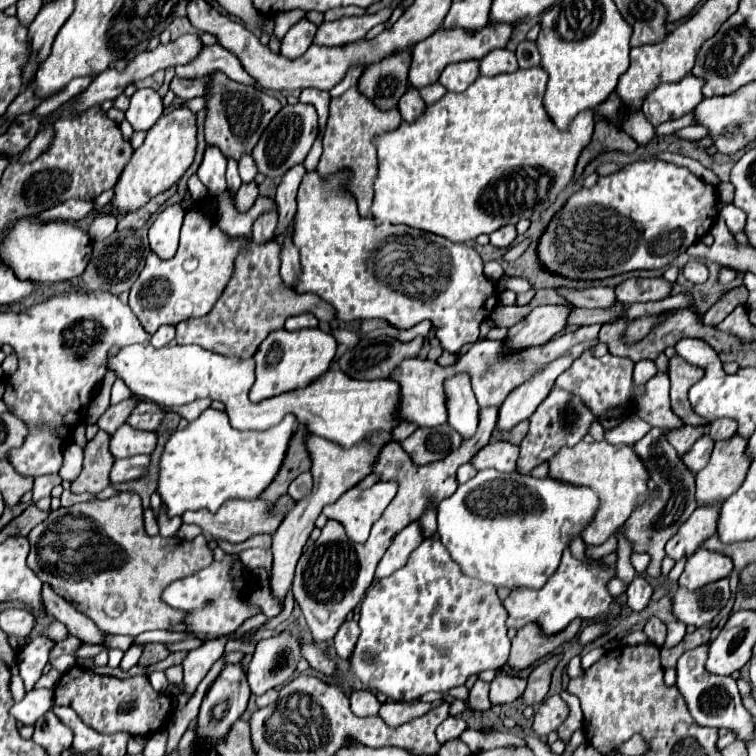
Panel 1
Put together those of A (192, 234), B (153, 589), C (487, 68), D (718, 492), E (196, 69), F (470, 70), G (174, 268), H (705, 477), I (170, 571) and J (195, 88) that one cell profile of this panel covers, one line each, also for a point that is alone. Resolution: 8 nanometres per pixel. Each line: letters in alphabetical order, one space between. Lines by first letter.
A G
B I
C
D H
E
F
J

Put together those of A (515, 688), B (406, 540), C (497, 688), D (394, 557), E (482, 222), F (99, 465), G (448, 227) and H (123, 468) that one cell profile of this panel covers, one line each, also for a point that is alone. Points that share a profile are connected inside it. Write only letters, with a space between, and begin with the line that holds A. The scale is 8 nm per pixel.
A C
B D
E G
F
H

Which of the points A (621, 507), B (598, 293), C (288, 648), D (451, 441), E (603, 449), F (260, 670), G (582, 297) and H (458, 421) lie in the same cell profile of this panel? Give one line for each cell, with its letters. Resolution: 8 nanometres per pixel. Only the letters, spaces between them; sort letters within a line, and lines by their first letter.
A E
B G
C F
D
H

